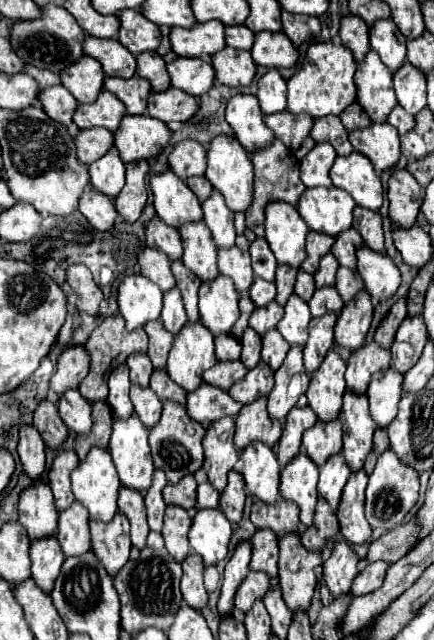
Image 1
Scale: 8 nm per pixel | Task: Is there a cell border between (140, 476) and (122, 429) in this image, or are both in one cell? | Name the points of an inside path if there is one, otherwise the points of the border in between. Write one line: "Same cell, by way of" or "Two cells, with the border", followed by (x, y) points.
Same cell, by way of (138, 480), (136, 470)

